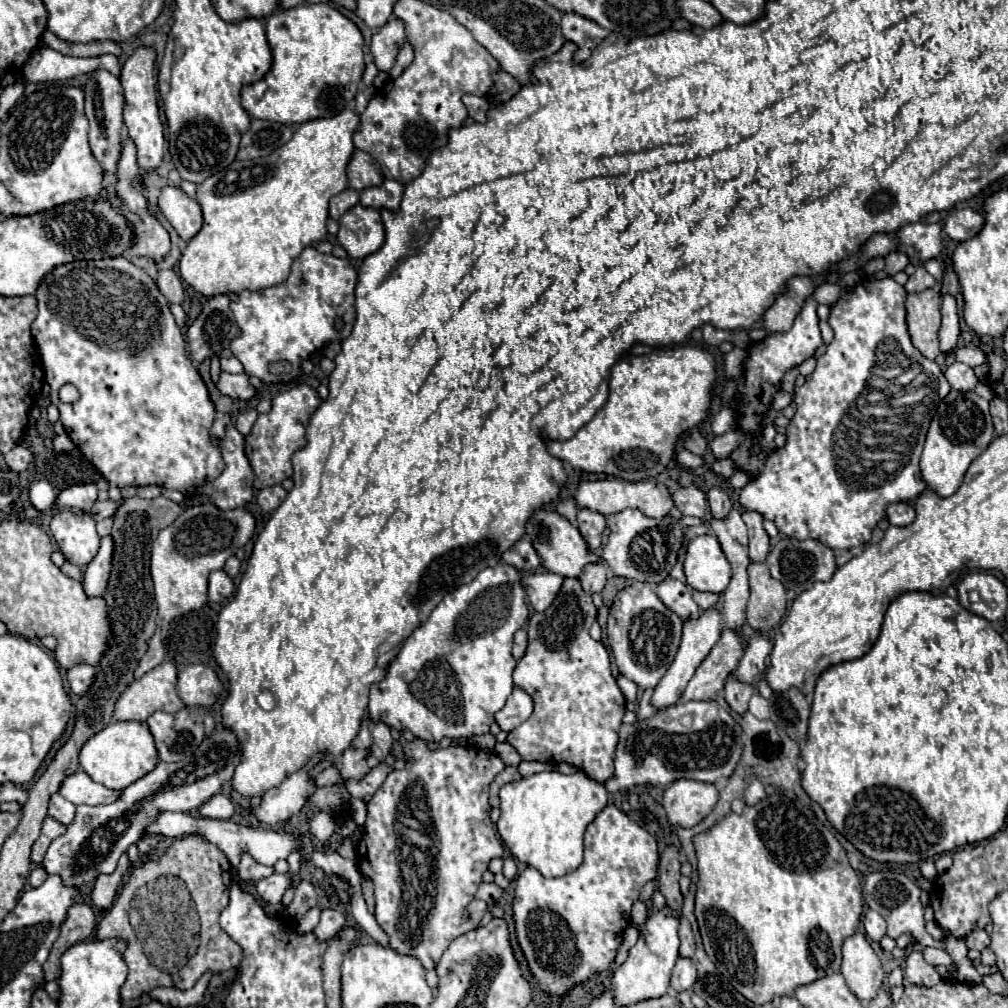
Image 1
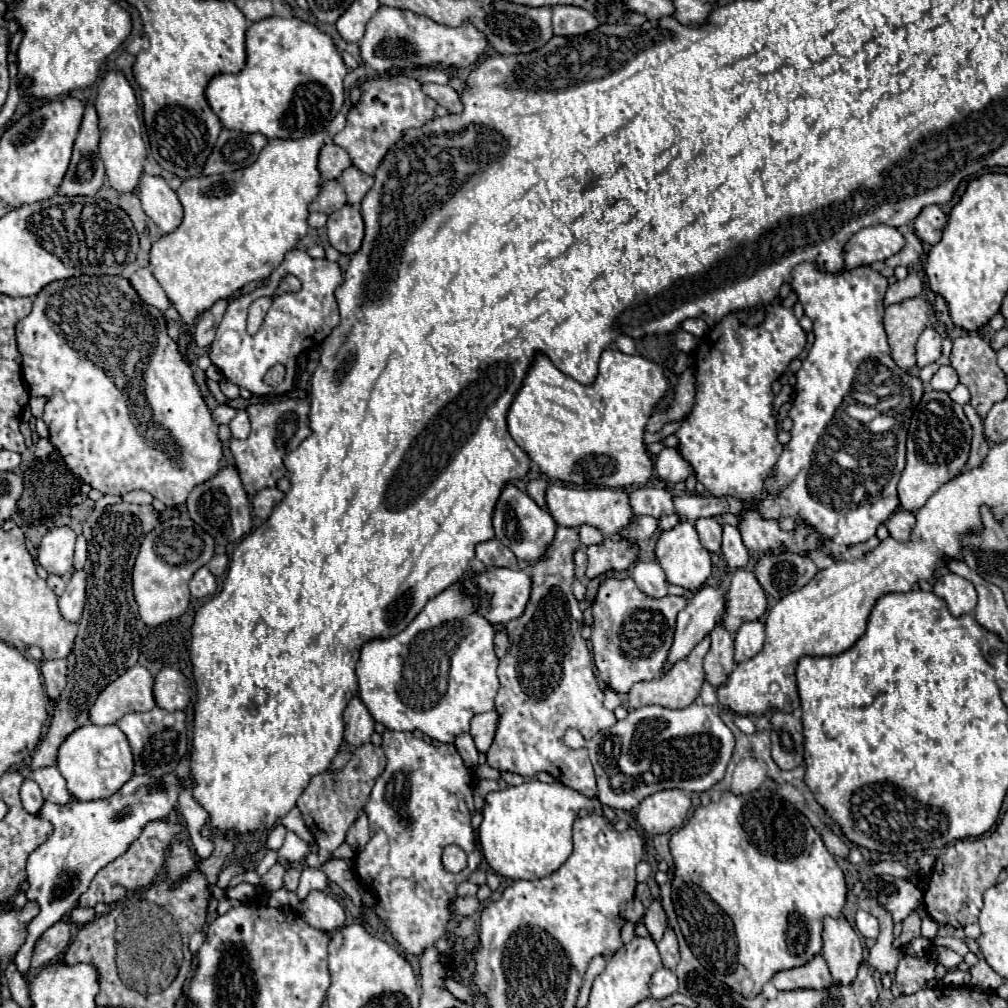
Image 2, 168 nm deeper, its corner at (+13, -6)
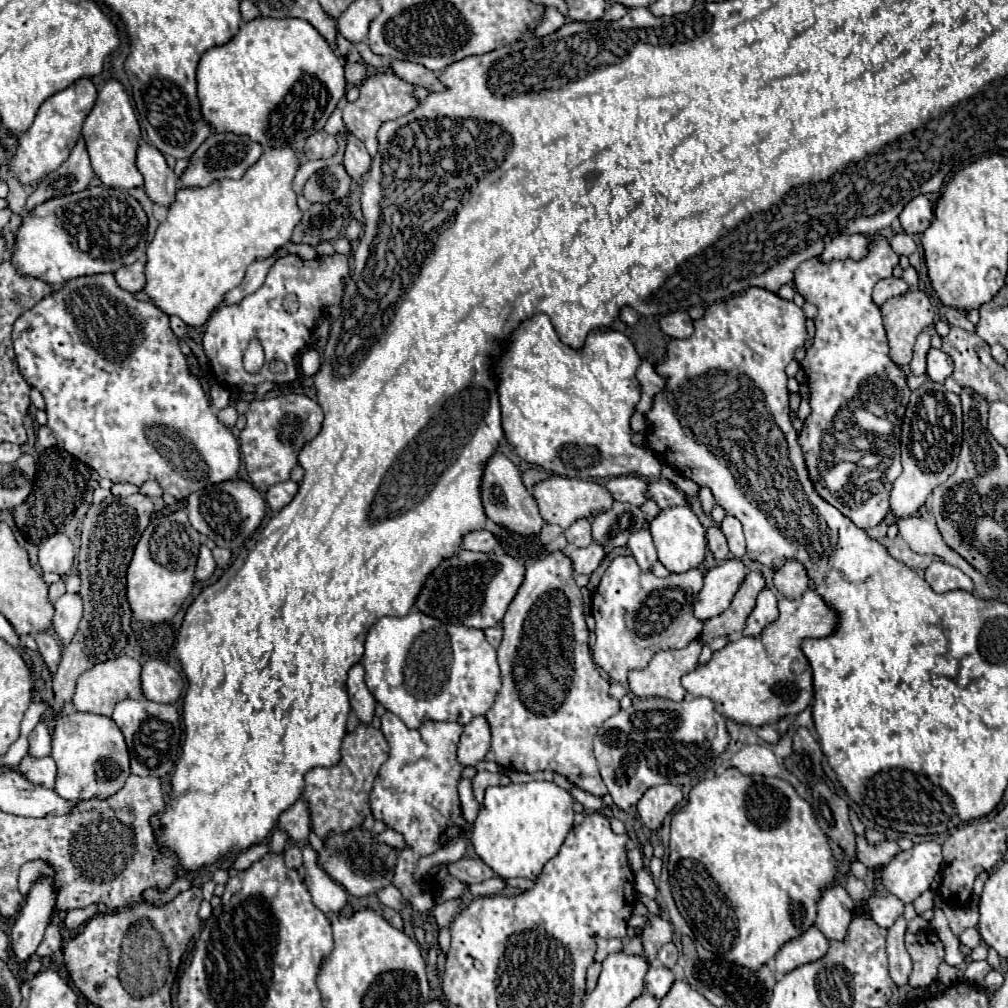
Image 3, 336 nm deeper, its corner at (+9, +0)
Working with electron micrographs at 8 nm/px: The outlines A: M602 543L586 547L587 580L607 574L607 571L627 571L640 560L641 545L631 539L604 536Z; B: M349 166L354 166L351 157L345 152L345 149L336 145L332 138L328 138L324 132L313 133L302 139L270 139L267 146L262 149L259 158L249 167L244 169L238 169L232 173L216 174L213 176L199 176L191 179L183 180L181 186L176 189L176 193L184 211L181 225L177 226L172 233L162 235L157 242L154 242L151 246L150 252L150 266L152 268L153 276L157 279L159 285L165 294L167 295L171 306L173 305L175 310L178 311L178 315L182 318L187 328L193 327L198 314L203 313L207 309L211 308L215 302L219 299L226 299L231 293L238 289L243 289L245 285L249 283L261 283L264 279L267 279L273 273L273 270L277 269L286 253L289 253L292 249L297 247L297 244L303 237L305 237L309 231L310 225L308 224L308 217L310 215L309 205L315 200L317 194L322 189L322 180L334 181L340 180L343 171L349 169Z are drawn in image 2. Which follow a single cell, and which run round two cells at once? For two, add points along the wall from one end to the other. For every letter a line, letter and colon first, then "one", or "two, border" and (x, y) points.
A: one
B: two, border (327, 137), (317, 154), (317, 168), (322, 179)

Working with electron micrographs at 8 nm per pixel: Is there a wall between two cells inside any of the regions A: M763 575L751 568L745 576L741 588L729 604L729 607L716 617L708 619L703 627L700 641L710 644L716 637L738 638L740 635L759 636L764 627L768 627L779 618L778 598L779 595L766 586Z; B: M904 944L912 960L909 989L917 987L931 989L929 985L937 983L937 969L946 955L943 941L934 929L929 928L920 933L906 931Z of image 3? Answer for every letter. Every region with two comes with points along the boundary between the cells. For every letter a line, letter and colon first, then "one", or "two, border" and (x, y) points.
A: two, border (766, 586), (757, 594), (754, 606), (745, 619), (745, 625), (741, 634)
B: one

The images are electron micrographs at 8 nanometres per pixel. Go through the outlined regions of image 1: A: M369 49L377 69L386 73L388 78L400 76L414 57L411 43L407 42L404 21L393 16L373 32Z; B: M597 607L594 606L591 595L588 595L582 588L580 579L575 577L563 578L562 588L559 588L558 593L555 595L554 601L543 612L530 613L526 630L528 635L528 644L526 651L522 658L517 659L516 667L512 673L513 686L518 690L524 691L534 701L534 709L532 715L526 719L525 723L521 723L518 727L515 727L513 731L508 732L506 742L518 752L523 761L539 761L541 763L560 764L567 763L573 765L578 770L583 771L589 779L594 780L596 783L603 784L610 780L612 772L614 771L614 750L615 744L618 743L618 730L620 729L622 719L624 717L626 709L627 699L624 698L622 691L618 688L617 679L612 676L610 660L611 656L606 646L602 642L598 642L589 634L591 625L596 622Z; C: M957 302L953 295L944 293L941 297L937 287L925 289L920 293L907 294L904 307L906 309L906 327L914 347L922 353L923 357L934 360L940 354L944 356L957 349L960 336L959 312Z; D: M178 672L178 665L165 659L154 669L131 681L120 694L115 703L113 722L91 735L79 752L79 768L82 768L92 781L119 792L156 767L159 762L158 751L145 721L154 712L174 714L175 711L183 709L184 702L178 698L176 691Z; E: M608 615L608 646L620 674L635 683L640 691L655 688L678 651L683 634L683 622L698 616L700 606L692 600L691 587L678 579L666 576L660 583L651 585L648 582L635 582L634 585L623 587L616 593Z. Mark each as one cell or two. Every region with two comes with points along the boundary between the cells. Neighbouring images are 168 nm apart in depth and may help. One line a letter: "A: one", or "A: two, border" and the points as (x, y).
A: two, border (406, 41), (397, 53), (391, 67), (385, 72)
B: one
C: two, border (942, 297), (940, 302), (940, 325), (937, 330), (938, 348), (941, 353)
D: two, border (113, 722), (116, 720), (138, 720), (144, 722)
E: two, border (654, 585), (653, 589), (657, 596), (683, 621)

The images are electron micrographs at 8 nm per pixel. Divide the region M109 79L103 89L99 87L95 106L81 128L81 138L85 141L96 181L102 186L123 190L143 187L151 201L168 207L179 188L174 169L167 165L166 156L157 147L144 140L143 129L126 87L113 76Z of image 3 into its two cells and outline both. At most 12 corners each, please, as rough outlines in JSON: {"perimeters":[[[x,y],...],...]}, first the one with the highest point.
{"perimeters":[[[99,87],[83,122],[97,183],[143,187],[143,129],[126,87]],[[140,142],[136,167],[144,190],[162,207],[173,203],[178,178],[166,156]]]}

